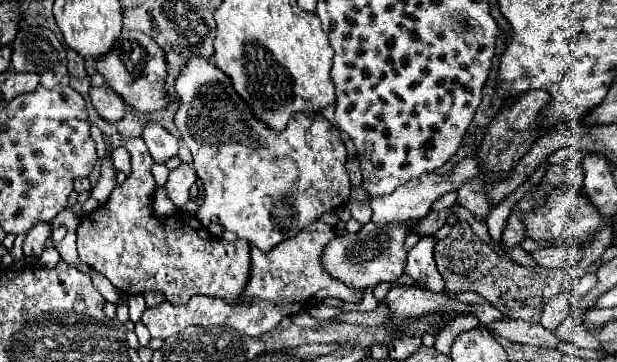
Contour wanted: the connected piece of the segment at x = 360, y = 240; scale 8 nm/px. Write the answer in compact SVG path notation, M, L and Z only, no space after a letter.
M368 222L356 234L338 234L334 240L330 240L330 244L326 244L326 248L322 252L322 268L324 268L324 272L328 272L336 280L342 280L346 286L356 288L356 290L364 290L364 288L376 286L380 282L390 282L392 284L404 272L404 264L406 264L404 238L406 238L406 232L408 232L410 224L414 224L414 222L408 222L408 224L390 224L390 226L384 226L384 228L378 228L378 226Z

